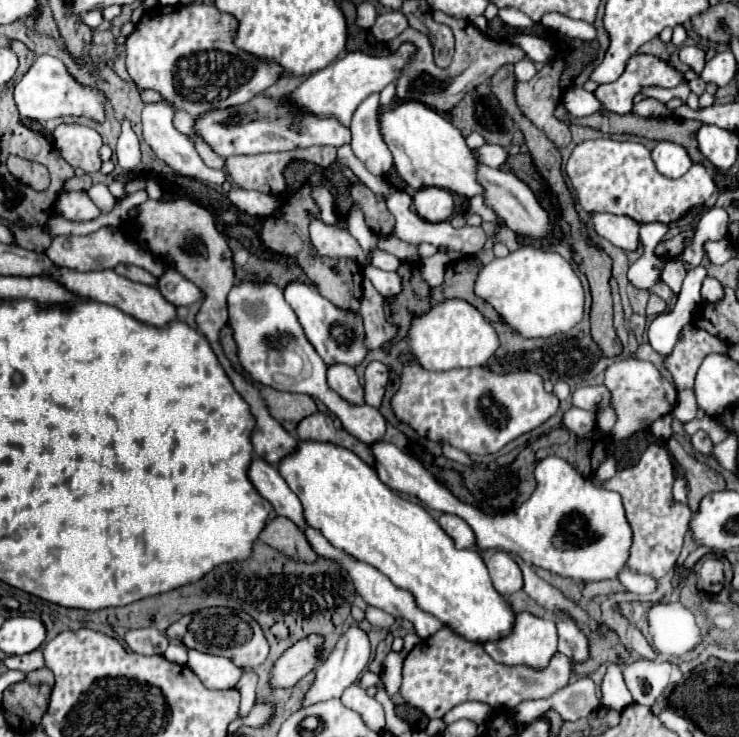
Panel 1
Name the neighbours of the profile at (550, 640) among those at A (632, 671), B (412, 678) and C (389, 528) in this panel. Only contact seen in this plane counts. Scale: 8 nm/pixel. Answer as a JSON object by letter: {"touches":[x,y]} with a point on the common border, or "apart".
{"A":"apart","B":{"touches":[510,665]},"C":{"touches":[505,636]}}

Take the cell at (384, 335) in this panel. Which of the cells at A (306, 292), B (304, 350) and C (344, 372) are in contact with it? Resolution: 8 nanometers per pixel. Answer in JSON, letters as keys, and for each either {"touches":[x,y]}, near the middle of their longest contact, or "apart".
{"A":{"touches":[363,331]},"B":"apart","C":"apart"}

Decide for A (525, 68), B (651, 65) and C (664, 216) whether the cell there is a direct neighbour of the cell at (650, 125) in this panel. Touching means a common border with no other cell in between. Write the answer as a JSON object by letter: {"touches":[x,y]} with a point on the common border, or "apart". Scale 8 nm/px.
{"A":"apart","B":{"touches":[616,114]},"C":{"touches":[702,164]}}

